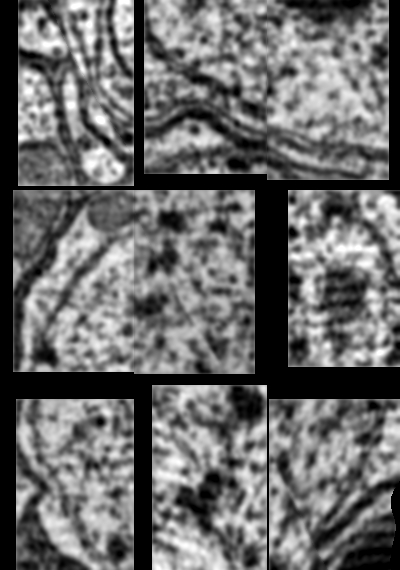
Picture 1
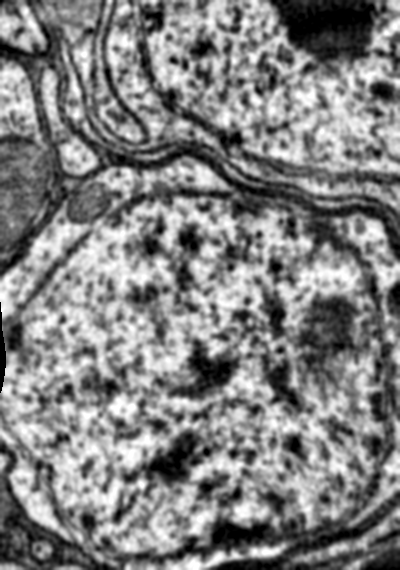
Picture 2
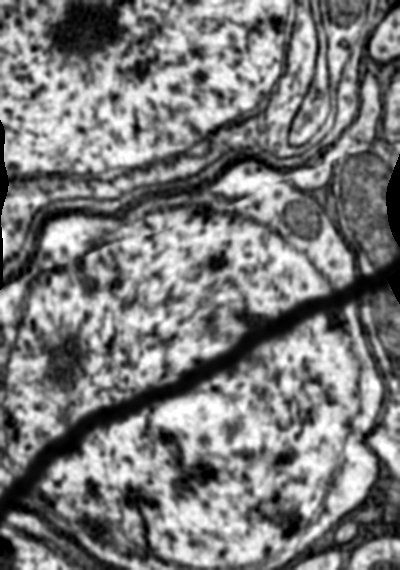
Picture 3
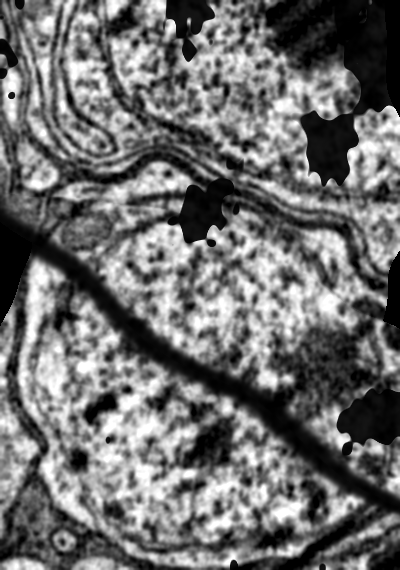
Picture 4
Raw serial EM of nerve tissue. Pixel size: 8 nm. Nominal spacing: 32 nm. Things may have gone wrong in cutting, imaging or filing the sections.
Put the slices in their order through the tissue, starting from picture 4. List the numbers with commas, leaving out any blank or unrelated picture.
4, 2, 1, 3

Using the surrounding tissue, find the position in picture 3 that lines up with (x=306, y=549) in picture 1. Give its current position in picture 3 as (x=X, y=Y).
(x=57, y=481)

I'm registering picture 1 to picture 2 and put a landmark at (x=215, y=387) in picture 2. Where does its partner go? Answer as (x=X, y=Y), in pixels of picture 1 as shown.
(x=245, y=424)

